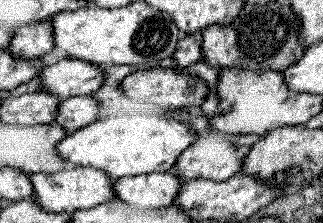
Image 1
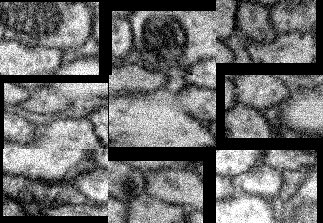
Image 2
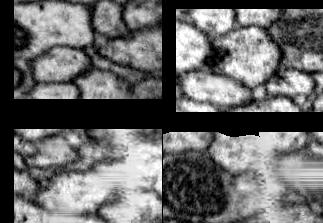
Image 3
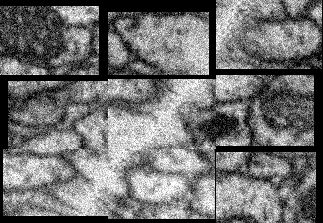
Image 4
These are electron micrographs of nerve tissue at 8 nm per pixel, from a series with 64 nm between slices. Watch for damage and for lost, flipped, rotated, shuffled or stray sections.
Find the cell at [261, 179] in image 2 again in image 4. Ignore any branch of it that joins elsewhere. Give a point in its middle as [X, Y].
[262, 165]

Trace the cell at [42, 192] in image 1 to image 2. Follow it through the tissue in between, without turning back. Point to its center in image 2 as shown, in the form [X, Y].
[185, 188]

